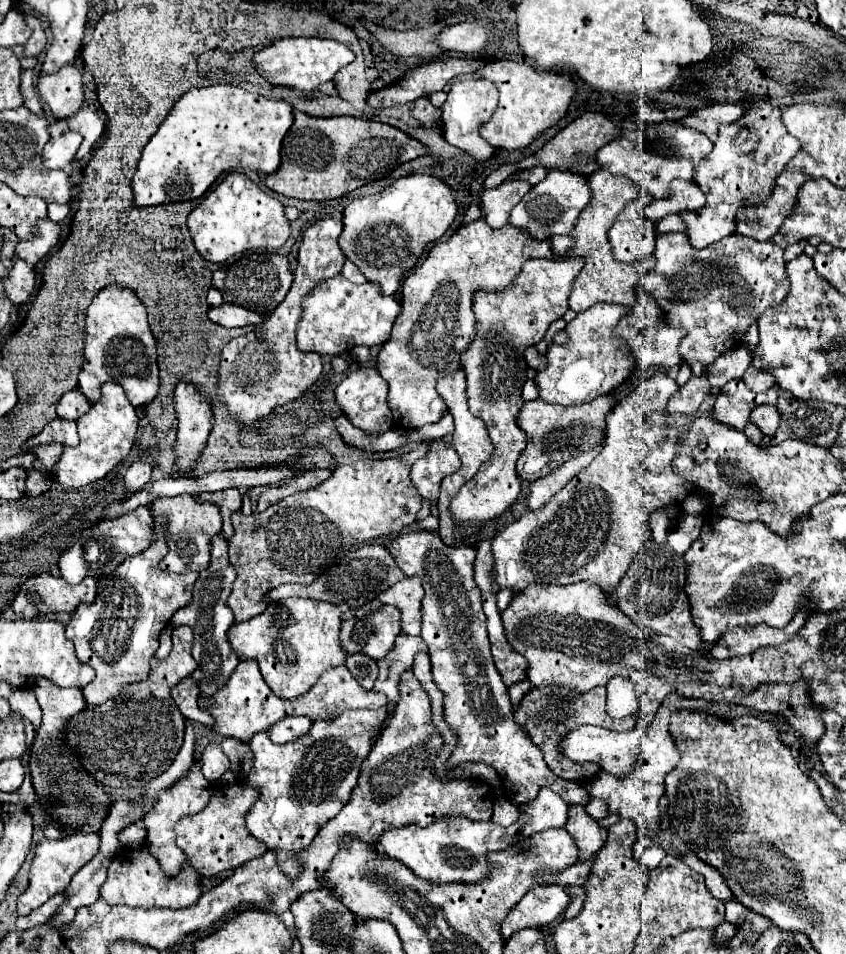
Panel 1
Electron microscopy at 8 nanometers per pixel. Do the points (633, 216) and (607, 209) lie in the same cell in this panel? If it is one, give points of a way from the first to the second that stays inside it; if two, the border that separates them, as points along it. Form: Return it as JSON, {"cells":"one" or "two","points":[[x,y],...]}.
{"cells":"two","points":[[645,193],[638,200],[627,205],[626,209],[619,213],[613,226],[609,229],[608,240],[610,241],[612,252]]}

